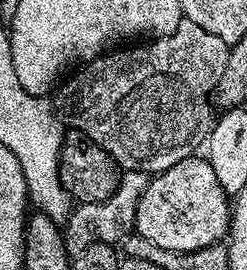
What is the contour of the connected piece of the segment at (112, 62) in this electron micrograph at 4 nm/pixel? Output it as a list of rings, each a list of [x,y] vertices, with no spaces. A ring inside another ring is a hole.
[[[182,17],[179,28],[175,28],[171,36],[128,48],[114,48],[84,63],[74,78],[66,77],[60,83],[55,113],[68,129],[83,132],[102,146],[122,171],[142,170],[148,176],[159,174],[171,168],[171,164],[179,164],[179,160],[190,157],[196,151],[193,149],[208,139],[215,121],[215,110],[209,107],[209,97],[217,85],[222,85],[230,47],[214,33]]]

